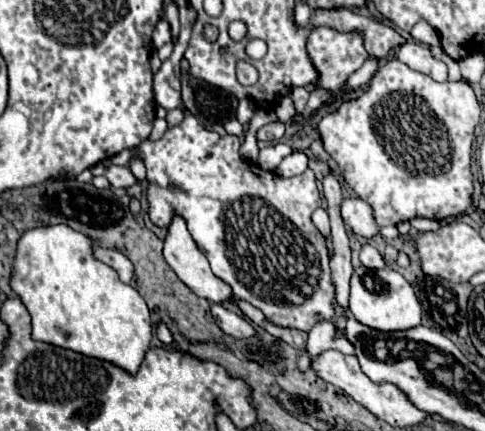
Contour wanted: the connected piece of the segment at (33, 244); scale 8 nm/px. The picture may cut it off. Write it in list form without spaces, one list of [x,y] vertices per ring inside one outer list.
[[[67,224],[31,228],[17,242],[9,286],[21,298],[21,302],[31,314],[33,340],[41,340],[59,348],[69,348],[85,356],[103,358],[135,374],[135,370],[139,370],[145,358],[145,352],[153,336],[149,310],[145,300],[135,288],[131,288],[129,284],[123,284],[111,266],[103,264],[93,256],[93,248],[95,248],[93,238],[73,230]]]

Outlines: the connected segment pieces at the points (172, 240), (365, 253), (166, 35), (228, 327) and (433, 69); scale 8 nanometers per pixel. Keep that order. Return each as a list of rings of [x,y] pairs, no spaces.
[[[173,214],[171,218],[171,224],[167,226],[167,236],[165,236],[165,246],[163,246],[163,256],[167,260],[167,264],[177,272],[177,276],[201,298],[207,298],[211,302],[229,302],[229,298],[233,296],[231,294],[231,288],[225,284],[225,282],[219,282],[219,278],[215,278],[215,274],[211,274],[211,268],[209,268],[209,262],[207,258],[203,256],[203,252],[197,248],[197,244],[193,242],[191,234],[187,232],[187,226],[185,226],[185,220],[179,216],[179,214]]]
[[[363,244],[361,246],[361,264],[365,268],[383,268],[385,262],[383,262],[383,256],[377,252],[377,248],[373,248],[371,244]]]
[[[161,20],[153,32],[153,44],[155,44],[155,48],[161,48],[167,42],[171,42],[171,28],[169,28],[167,20]]]
[[[211,304],[211,316],[215,324],[233,338],[253,338],[255,336],[253,326],[233,308],[227,308],[223,304]]]
[[[419,42],[403,44],[397,50],[397,58],[403,64],[407,64],[409,68],[413,68],[417,72],[423,72],[423,74],[431,76],[437,82],[447,82],[447,66],[445,66],[445,62],[433,58],[429,46],[425,46],[425,44],[419,44]]]

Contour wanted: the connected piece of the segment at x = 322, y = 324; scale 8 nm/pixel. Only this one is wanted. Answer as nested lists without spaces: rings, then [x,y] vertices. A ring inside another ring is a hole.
[[[319,318],[315,322],[315,326],[309,330],[309,340],[307,340],[307,352],[309,356],[313,354],[321,354],[323,350],[339,350],[343,354],[353,354],[353,346],[351,342],[347,342],[345,336],[335,338],[335,326],[329,320]]]

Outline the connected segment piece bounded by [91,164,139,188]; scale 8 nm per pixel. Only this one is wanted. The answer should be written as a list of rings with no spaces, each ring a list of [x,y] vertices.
[[[97,164],[97,166],[91,168],[91,172],[93,172],[93,176],[99,176],[99,174],[107,176],[113,188],[129,188],[133,184],[139,184],[139,180],[133,176],[133,172],[127,166],[109,166],[109,168],[105,168],[103,164]]]

